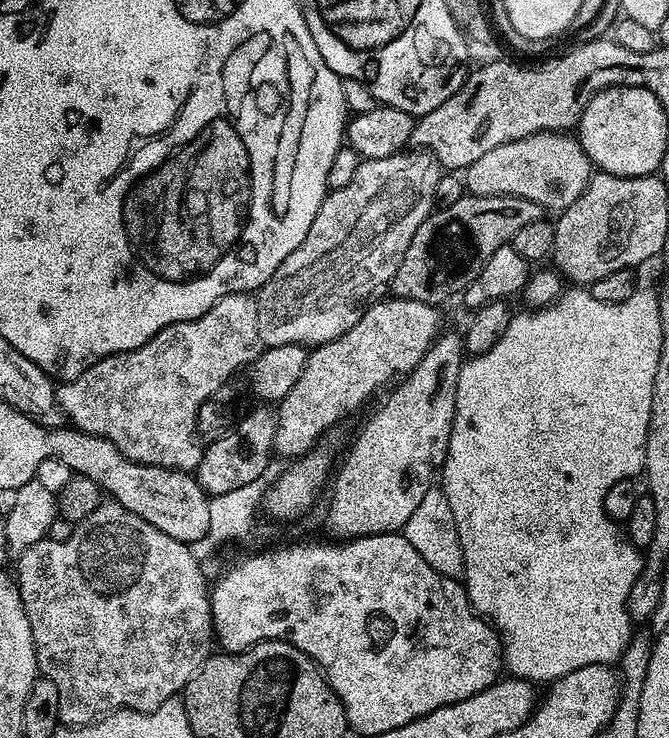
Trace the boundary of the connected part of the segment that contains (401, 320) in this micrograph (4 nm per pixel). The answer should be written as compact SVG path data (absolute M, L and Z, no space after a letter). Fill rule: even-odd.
M387 298L380 300L373 308L368 308L359 313L357 322L346 330L338 338L334 338L325 344L317 344L309 351L308 361L302 370L302 378L286 394L284 400L279 401L278 415L276 417L276 433L273 446L277 453L288 458L299 458L308 455L317 447L316 444L347 412L356 412L387 380L395 381L405 374L412 372L421 358L427 352L428 347L437 340L440 328L440 316L431 304L414 302L413 300L401 300L399 298Z

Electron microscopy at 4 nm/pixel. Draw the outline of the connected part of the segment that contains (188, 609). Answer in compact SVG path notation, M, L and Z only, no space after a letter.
M101 502L87 520L75 525L65 540L45 538L26 551L19 553L20 560L14 567L14 579L20 586L22 606L26 610L26 618L30 618L30 630L34 634L36 647L36 666L43 679L54 682L58 686L60 698L65 709L68 708L76 716L84 718L100 718L105 714L122 708L135 712L153 712L162 706L162 702L179 697L184 687L194 678L196 671L204 665L214 648L214 629L212 627L212 598L209 581L204 581L204 572L196 561L191 547L181 546L170 534L162 534L162 530L152 528L150 522L138 518L130 510L126 510L117 502Z

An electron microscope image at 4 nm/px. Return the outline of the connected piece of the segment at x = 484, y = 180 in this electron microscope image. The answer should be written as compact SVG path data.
M567 131L539 132L482 154L478 162L463 169L464 187L474 196L521 196L541 204L546 210L563 210L586 190L594 175L594 165L584 153L579 139Z

